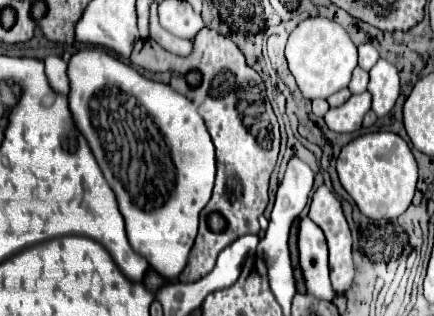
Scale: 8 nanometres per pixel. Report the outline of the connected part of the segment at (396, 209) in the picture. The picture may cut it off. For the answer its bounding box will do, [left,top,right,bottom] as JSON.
[336,132,418,220]

